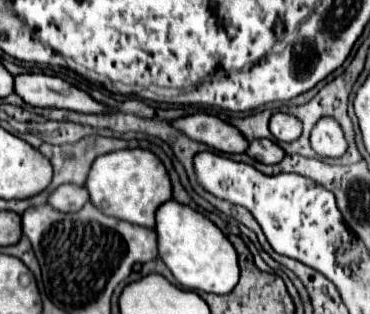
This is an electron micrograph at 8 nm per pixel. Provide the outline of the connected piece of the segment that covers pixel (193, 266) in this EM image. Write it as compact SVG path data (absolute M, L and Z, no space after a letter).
M170 199L156 211L158 257L170 269L174 279L192 291L208 291L216 295L230 293L238 283L238 255L222 231L202 213Z

